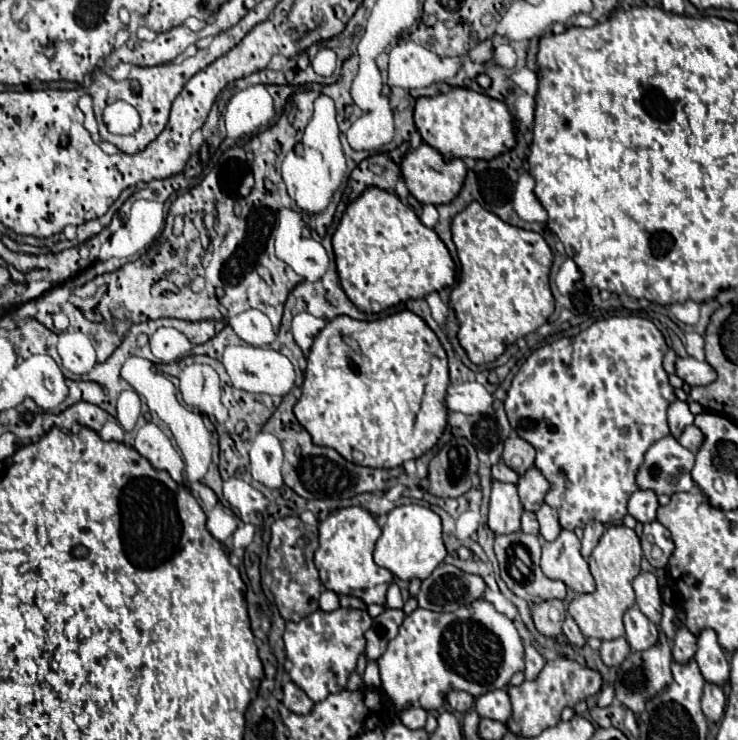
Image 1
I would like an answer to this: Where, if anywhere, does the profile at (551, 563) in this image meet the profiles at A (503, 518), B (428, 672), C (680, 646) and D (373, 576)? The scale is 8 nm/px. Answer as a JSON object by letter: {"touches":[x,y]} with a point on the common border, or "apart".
{"A":"apart","B":"apart","C":"apart","D":"apart"}

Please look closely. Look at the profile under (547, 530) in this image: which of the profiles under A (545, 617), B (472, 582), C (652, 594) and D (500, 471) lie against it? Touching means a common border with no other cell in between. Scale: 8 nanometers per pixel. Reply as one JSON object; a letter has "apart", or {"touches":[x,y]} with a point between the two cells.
{"A":"apart","B":"apart","C":"apart","D":"apart"}

